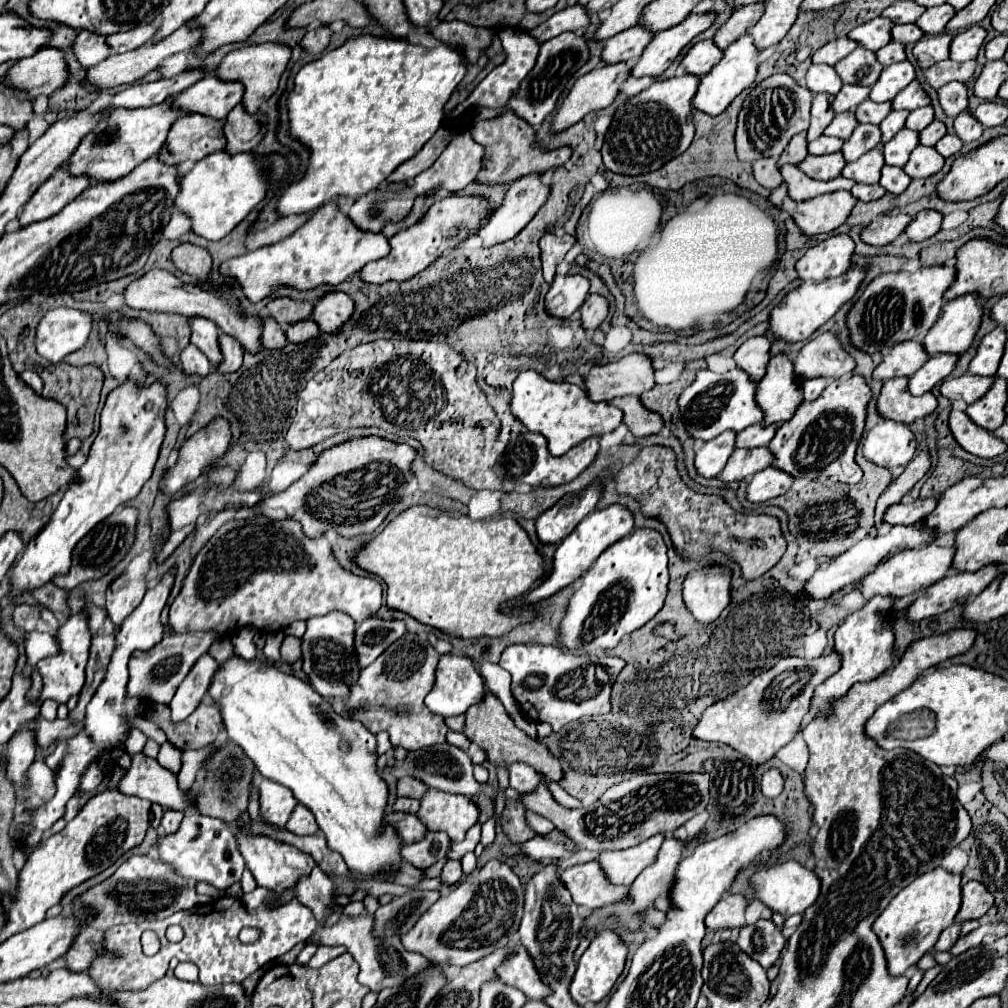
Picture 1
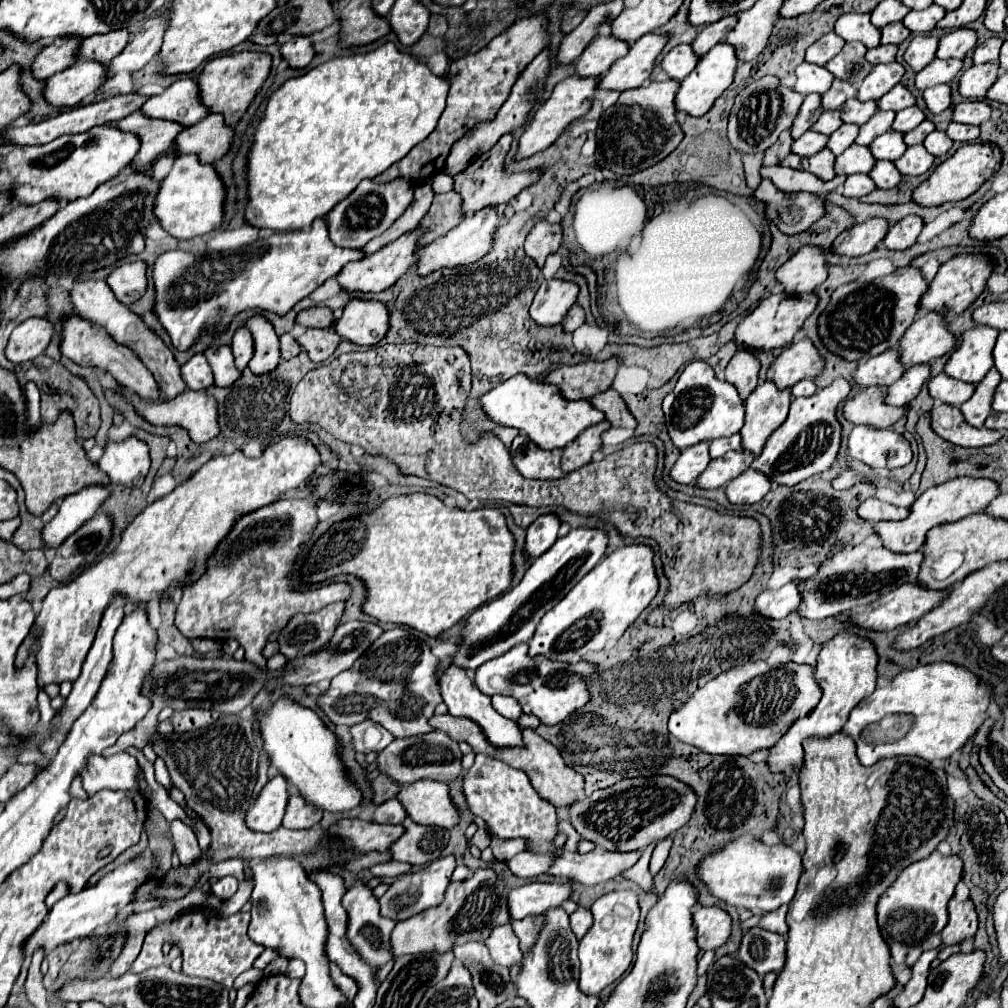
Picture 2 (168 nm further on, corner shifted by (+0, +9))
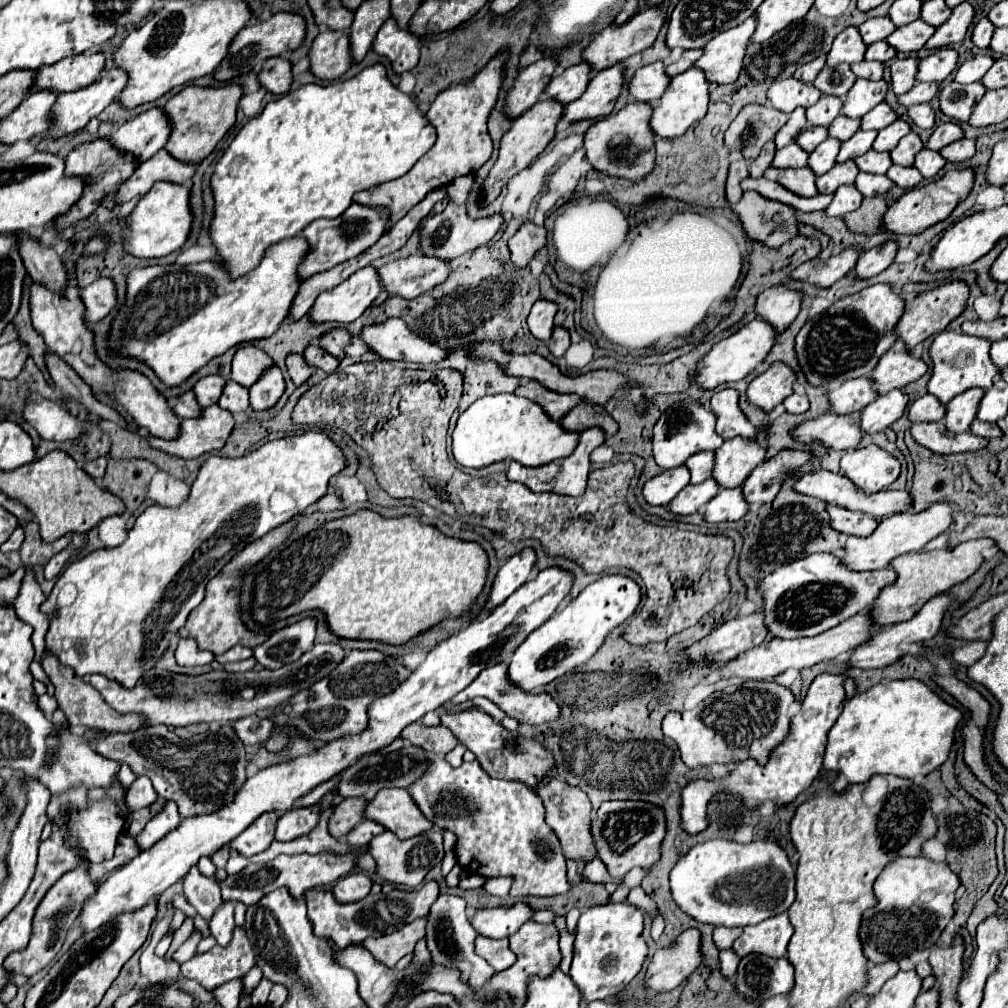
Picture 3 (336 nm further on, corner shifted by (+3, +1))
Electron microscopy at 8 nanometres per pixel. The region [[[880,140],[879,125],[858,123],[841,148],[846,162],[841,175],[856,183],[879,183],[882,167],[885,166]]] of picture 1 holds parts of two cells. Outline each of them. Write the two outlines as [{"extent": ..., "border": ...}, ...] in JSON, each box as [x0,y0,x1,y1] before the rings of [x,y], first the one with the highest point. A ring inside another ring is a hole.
[{"extent":[841,124,881,163],"border":[[[860,124],[854,128],[850,138],[844,141],[841,154],[844,155],[846,163],[855,162],[872,150],[879,147],[881,140],[881,130],[879,125]]]},{"extent":[841,146,885,183],"border":[[[881,146],[872,148],[855,162],[846,163],[841,175],[855,180],[856,183],[879,183],[882,167],[885,166]]]}]

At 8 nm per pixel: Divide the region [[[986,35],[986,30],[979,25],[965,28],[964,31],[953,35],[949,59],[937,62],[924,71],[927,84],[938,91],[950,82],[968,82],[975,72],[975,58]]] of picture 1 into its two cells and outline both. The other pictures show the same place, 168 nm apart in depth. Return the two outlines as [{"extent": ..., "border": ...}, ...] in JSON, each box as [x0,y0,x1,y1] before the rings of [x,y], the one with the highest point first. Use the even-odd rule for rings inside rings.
[{"extent":[949,25,986,62],"border":[[[979,25],[965,28],[964,31],[953,35],[952,43],[950,44],[949,59],[952,59],[953,62],[975,60],[986,35],[986,30]]]},{"extent":[924,59,976,91],"border":[[[946,59],[925,70],[924,78],[929,86],[938,91],[950,82],[968,82],[973,77],[976,65],[975,60],[953,62],[952,59]]]}]

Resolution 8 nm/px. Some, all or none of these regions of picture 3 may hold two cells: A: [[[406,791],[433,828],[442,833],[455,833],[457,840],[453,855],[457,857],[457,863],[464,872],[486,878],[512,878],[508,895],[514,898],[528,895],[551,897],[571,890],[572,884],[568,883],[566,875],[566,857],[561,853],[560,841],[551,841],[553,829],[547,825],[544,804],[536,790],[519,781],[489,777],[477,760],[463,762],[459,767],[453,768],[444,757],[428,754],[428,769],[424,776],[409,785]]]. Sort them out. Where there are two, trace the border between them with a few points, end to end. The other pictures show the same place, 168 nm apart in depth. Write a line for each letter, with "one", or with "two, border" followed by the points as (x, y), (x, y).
A: one

